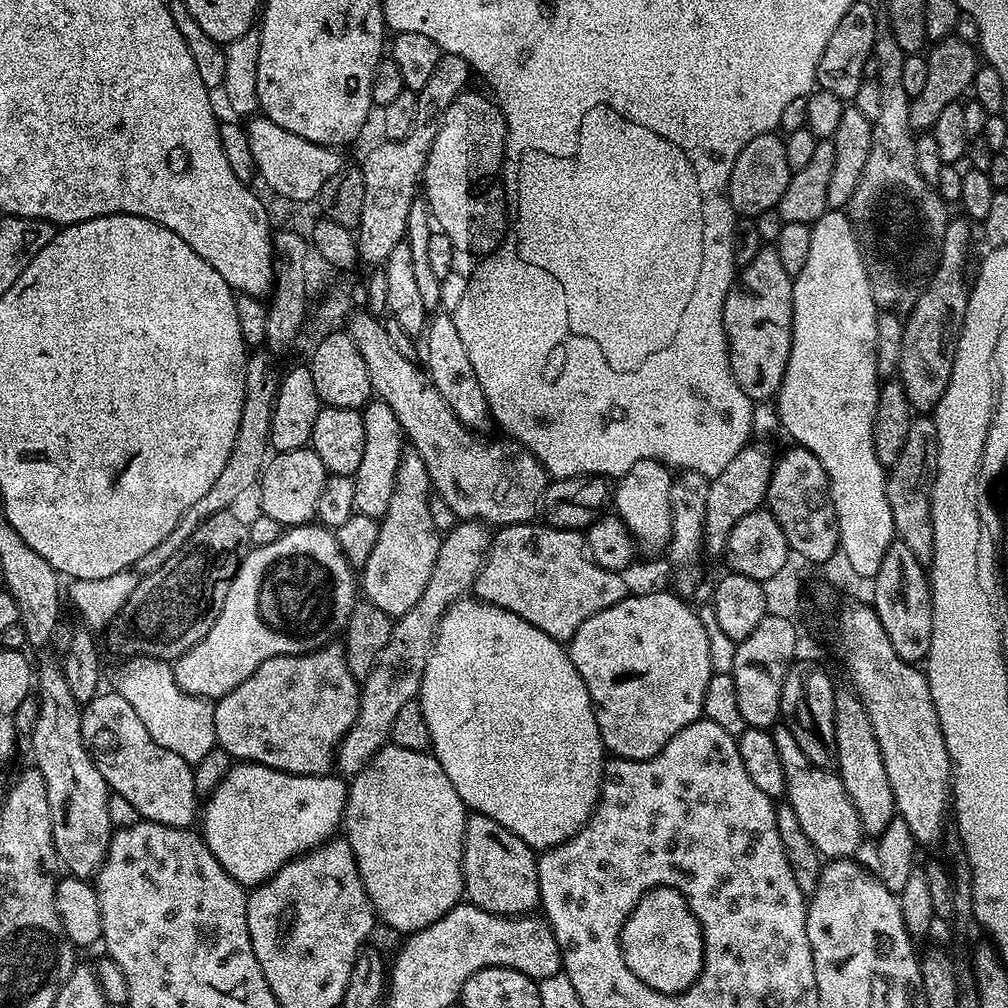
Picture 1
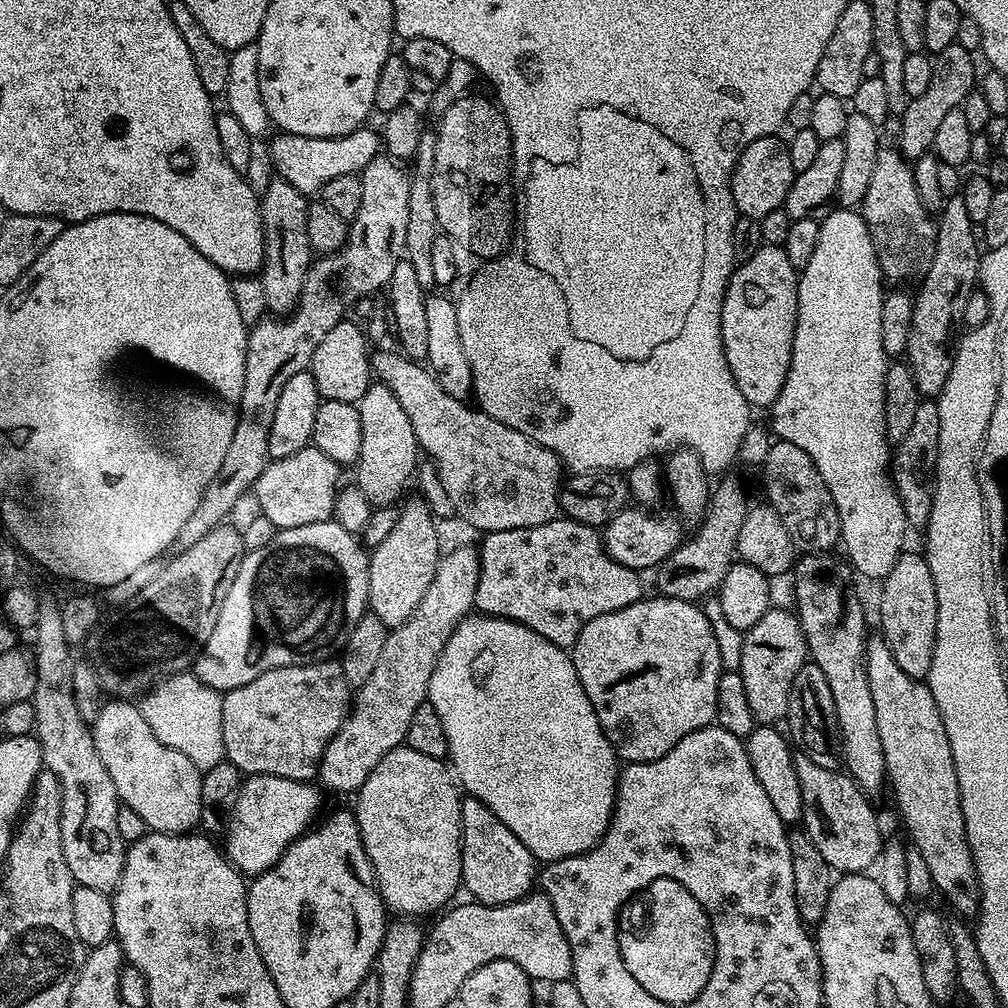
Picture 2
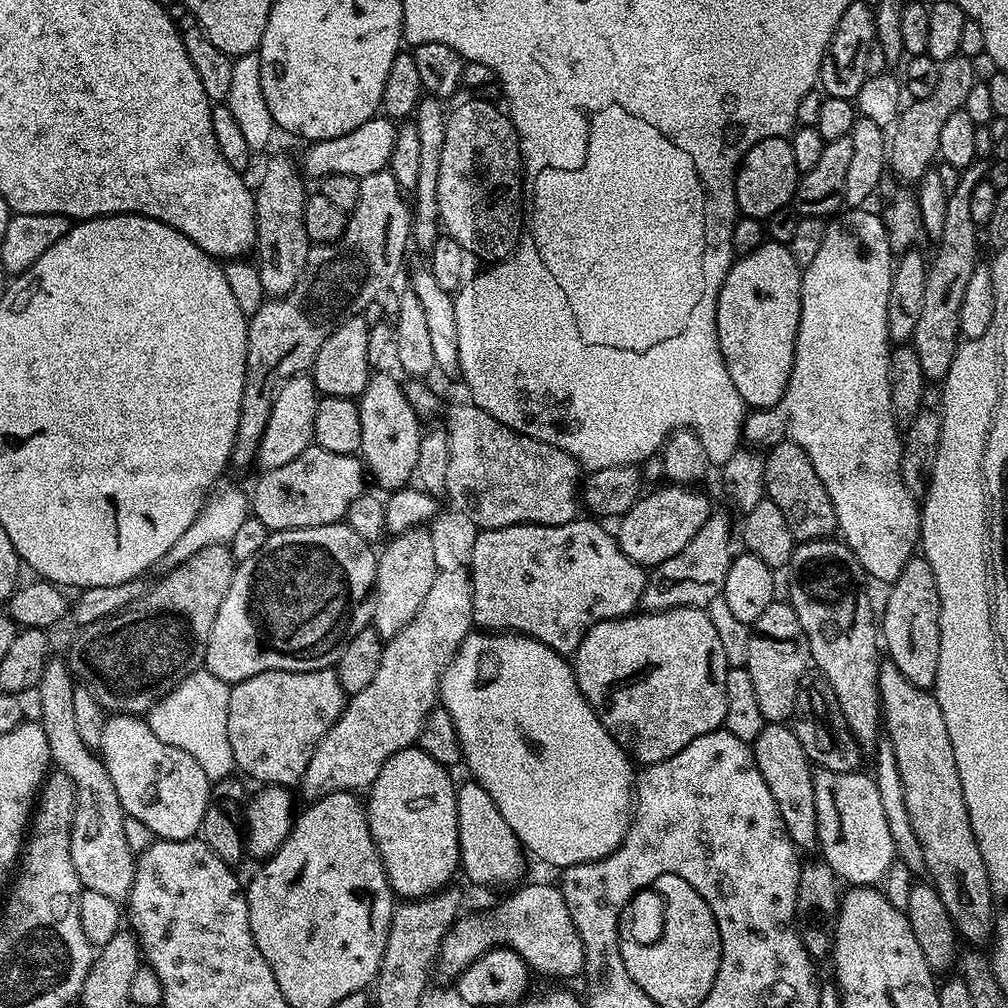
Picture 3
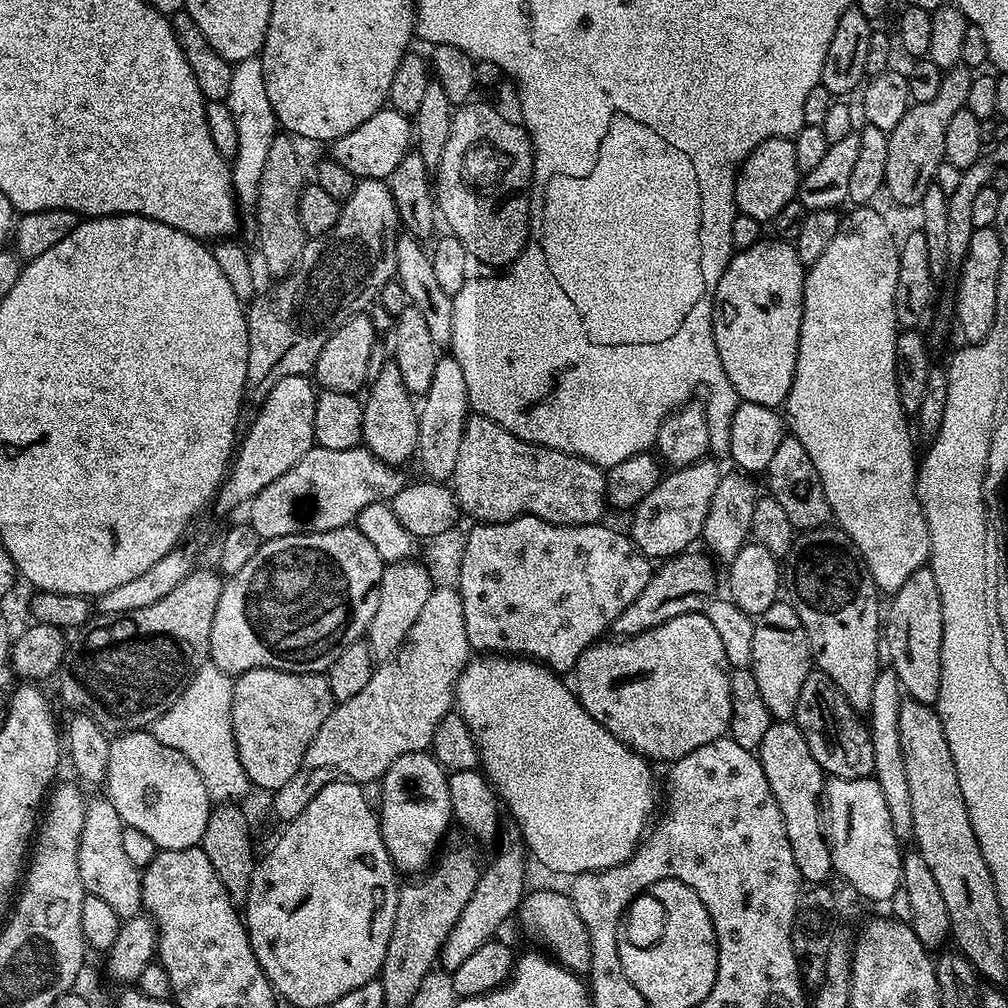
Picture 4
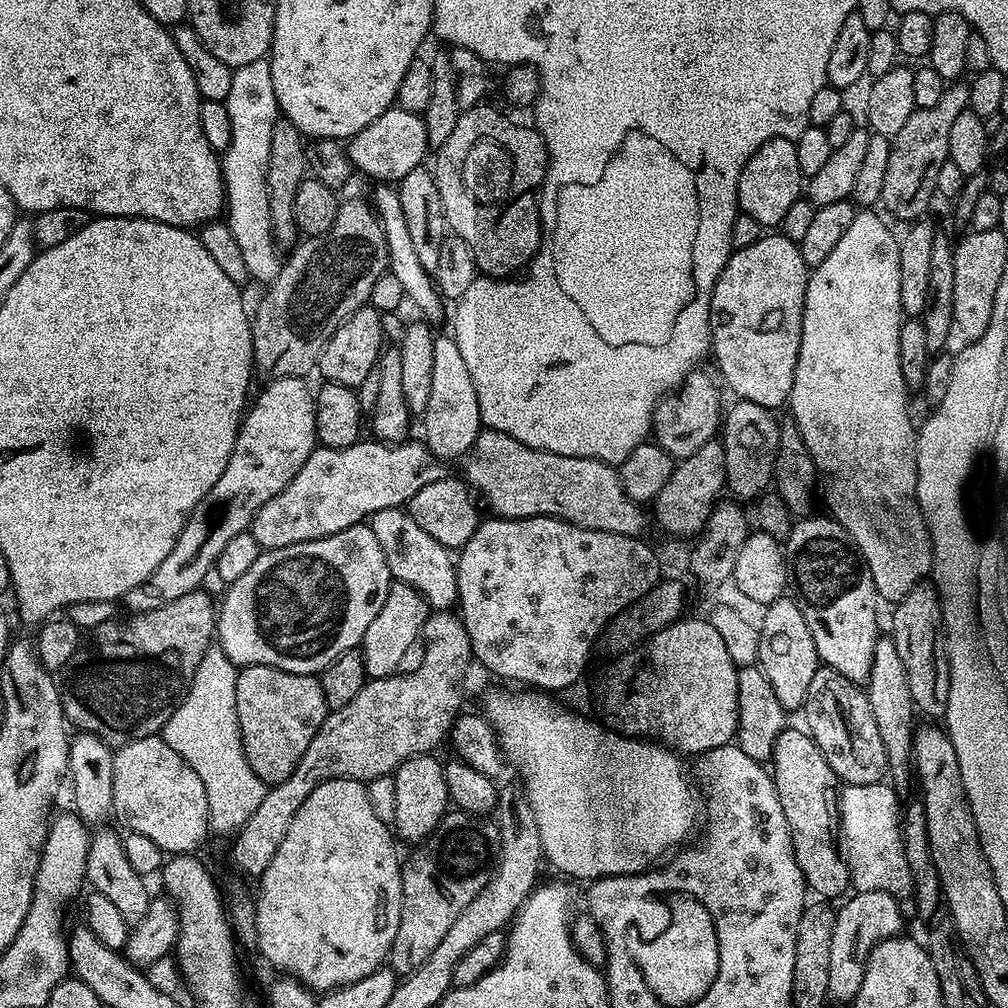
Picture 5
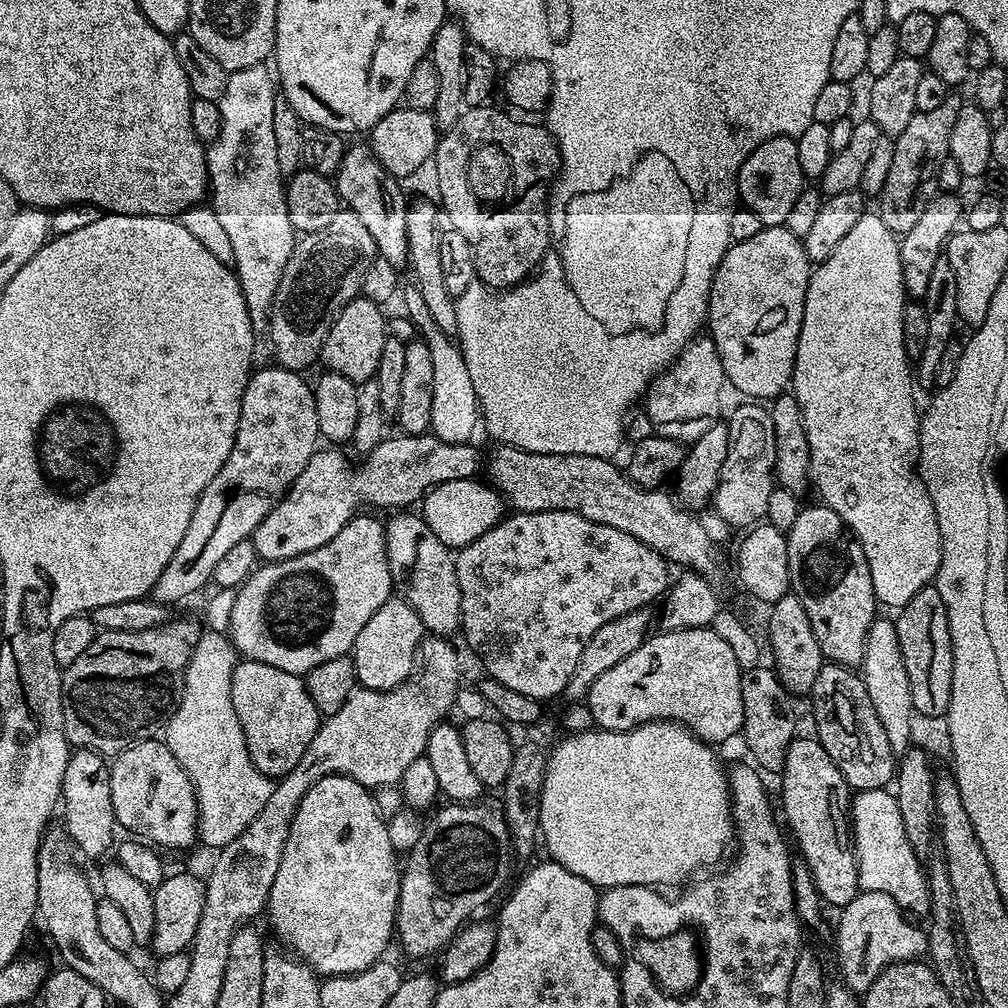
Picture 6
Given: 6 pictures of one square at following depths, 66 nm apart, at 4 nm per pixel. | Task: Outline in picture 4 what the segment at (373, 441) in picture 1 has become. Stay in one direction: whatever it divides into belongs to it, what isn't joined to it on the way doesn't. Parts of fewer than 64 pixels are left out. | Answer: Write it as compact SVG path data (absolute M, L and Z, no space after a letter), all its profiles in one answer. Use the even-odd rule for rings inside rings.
M390 358L378 378L369 383L366 388L368 397L363 397L364 413L362 414L362 444L373 452L383 464L404 466L408 459L417 455L419 446L418 408L414 403L412 393L406 390L402 382L402 373L398 370L395 359Z

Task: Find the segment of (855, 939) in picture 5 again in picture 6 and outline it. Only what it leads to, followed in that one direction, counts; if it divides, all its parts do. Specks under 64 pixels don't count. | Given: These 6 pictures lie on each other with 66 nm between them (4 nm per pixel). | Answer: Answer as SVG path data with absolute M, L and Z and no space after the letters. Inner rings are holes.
M862 890L846 907L839 911L836 928L836 960L840 963L840 976L845 988L855 994L867 992L873 979L882 974L889 964L901 964L903 960L920 960L928 950L928 933L908 922L907 915L890 894L881 891Z

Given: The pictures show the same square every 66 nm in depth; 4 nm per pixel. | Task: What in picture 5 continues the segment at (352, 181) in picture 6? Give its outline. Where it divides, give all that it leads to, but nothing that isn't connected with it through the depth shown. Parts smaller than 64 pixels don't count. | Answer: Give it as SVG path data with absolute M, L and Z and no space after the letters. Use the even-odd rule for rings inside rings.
M380 182L374 188L376 189L373 190L372 196L370 195L370 203L386 234L388 271L394 274L394 278L398 278L407 303L409 305L412 303L425 316L421 316L425 321L433 322L432 320L442 319L446 301L440 295L440 289L436 286L433 273L422 270L422 262L418 259L416 251L414 251L414 242L410 239L410 230L406 226L406 217L402 215L402 202L398 202L395 187Z

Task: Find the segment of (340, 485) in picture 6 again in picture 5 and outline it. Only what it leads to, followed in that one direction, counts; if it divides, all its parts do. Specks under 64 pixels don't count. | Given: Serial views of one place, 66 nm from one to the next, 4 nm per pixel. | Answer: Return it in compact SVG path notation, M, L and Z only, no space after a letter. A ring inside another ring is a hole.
M361 438L355 444L346 446L345 448L326 448L318 446L310 454L310 458L306 458L306 462L302 466L302 470L298 470L298 474L294 474L294 478L285 486L278 494L274 494L274 498L270 498L256 512L255 518L252 519L252 527L250 531L254 534L261 549L265 548L281 548L282 546L294 546L294 542L310 542L318 538L326 538L338 534L342 530L346 530L350 526L367 521L373 512L378 510L386 510L387 508L398 508L407 505L410 498L414 498L414 494L418 494L418 490L422 490L422 486L430 486L430 482L438 482L444 479L446 475L445 461L436 457L419 439L409 438L399 444L390 444L383 440L375 438Z

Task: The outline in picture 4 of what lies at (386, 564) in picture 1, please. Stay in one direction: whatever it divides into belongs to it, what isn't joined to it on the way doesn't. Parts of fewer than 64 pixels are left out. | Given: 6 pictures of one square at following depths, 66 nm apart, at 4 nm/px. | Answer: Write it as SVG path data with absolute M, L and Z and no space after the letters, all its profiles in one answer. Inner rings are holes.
M409 558L391 561L385 567L378 585L380 589L378 610L366 633L366 643L377 661L383 662L395 656L396 651L404 645L405 638L410 634L410 626L414 626L422 606L426 606L426 598L430 598L434 581L428 573L429 565L424 564L419 564L416 558Z

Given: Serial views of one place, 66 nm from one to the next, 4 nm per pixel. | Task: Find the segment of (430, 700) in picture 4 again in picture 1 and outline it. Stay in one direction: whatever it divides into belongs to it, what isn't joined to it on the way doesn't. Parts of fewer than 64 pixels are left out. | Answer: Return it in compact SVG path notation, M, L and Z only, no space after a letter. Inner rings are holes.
M466 520L457 523L456 527L441 539L440 549L438 550L438 562L434 562L434 574L430 574L430 582L426 582L426 590L422 590L422 598L418 598L418 602L414 602L412 609L393 623L390 642L386 642L386 646L382 650L382 654L377 658L372 672L362 681L358 718L350 731L344 735L343 742L340 743L340 747L336 750L335 767L337 769L341 768L339 771L345 777L351 778L357 772L361 772L369 760L385 744L389 743L394 720L398 718L398 712L402 710L402 706L406 706L406 702L419 697L422 674L426 670L426 662L432 657L435 649L436 631L440 629L442 618L446 614L448 607L455 604L458 600L465 599L473 591L476 576L480 573L480 567L482 567L484 559L488 556L489 547L489 525L479 520Z

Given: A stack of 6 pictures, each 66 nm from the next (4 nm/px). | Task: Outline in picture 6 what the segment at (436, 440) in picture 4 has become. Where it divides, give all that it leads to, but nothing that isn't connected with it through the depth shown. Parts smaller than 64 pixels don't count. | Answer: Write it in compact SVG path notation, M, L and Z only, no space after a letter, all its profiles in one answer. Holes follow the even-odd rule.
M414 286L407 287L403 293L406 308L405 315L416 324L419 337L424 340L434 367L433 409L431 411L431 433L444 442L451 444L469 443L475 428L480 422L479 404L474 394L474 384L471 381L470 370L466 367L463 352L453 337L442 330L438 322L430 315L430 310L423 301L421 292Z

